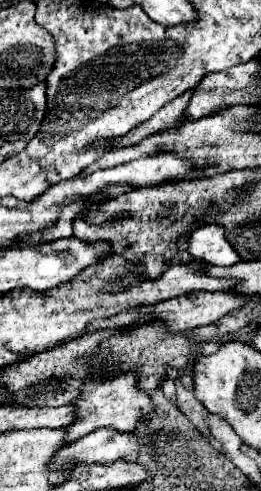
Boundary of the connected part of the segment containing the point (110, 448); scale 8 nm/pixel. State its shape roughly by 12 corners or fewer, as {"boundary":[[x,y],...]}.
{"boundary":[[98,428],[56,454],[54,466],[136,460],[134,432]]}

